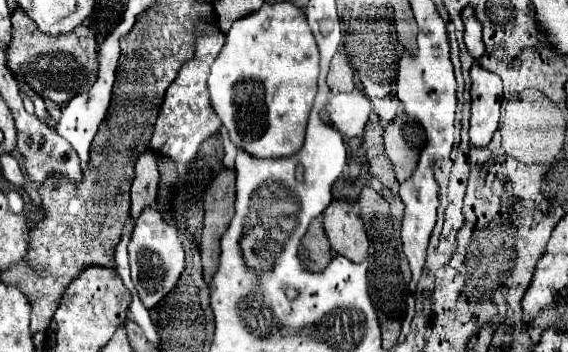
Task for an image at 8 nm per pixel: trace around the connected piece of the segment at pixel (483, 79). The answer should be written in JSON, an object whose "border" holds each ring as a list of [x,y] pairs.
{"border":[[[478,62],[470,68],[472,78],[472,118],[470,118],[470,140],[474,146],[488,146],[492,140],[502,100],[502,80],[494,72],[488,72]]]}

